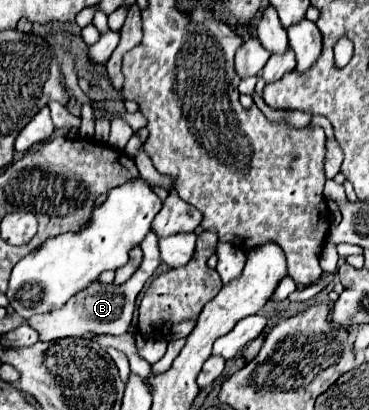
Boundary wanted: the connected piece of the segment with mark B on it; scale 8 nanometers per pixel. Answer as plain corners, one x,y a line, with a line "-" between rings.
153,231
145,237
141,249
143,249
143,263
127,283
101,285
99,281
95,281
95,285
89,285
83,293
77,293
75,297
71,297
71,301
67,301
67,305
63,309
57,309
55,313
43,313
39,317
31,317
27,323
39,331
41,341
53,341
53,339
61,339
61,337
87,337
89,333
95,333
95,335
99,335
99,333
109,333
109,335
127,333
127,329
131,325
129,317
133,319
135,299
137,299
139,291
143,289
143,285
147,283
147,279
151,279
155,269
161,265
159,237

